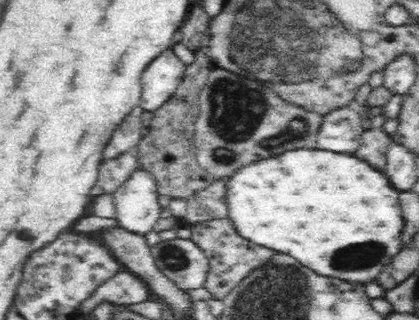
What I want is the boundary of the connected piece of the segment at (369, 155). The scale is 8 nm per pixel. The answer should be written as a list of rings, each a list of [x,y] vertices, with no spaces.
[[[382,127],[370,128],[361,135],[362,143],[354,152],[358,159],[368,161],[374,169],[384,171],[387,166],[387,151],[393,136],[387,134]]]

